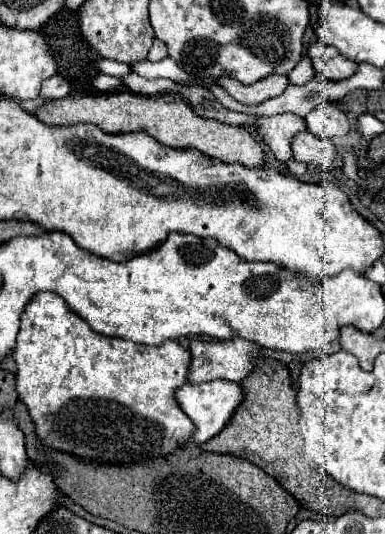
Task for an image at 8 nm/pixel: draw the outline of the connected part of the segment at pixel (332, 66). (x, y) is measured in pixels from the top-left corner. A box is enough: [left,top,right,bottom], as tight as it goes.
[308,41,357,81]

